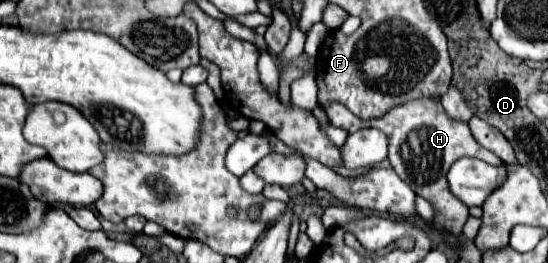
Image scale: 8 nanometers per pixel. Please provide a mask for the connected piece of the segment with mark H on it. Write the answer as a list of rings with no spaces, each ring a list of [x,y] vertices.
[[[429,98],[411,100],[409,104],[393,108],[389,114],[385,114],[377,120],[357,120],[357,116],[353,116],[353,112],[349,112],[343,104],[321,104],[321,108],[325,110],[325,114],[329,116],[333,126],[345,128],[349,134],[357,132],[357,128],[369,128],[369,126],[383,130],[389,138],[389,162],[391,162],[393,170],[397,172],[397,176],[403,182],[407,182],[417,196],[423,196],[425,200],[429,200],[435,206],[435,210],[437,210],[435,224],[449,230],[453,234],[453,238],[451,238],[453,242],[457,240],[457,236],[461,234],[463,224],[469,216],[469,208],[465,204],[461,204],[461,200],[455,200],[455,196],[449,190],[447,172],[449,172],[451,164],[465,156],[478,158],[493,166],[502,164],[501,159],[497,158],[493,152],[481,148],[473,140],[473,134],[469,132],[469,126],[465,122],[451,120],[439,102],[429,100]]]

